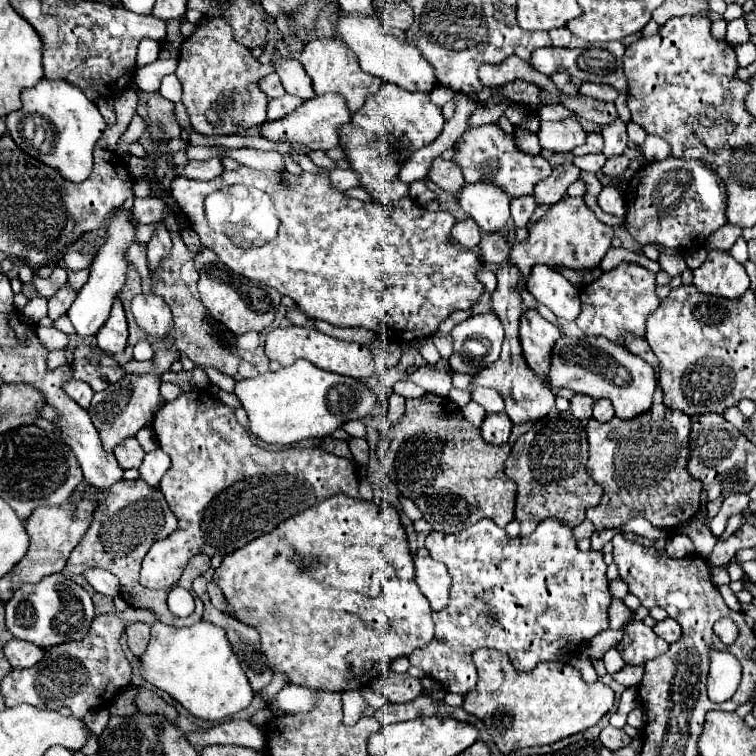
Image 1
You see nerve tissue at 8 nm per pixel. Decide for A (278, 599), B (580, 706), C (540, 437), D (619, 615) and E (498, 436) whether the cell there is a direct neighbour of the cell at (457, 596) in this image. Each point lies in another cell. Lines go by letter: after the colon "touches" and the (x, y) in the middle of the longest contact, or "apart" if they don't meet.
A: touches (430, 641)
B: touches (510, 662)
C: touches (546, 519)
D: touches (607, 613)
E: apart

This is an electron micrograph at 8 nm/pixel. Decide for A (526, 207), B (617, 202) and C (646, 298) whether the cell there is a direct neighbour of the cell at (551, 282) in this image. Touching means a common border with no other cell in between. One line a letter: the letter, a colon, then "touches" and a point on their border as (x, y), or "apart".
A: apart
B: apart
C: touches (579, 303)

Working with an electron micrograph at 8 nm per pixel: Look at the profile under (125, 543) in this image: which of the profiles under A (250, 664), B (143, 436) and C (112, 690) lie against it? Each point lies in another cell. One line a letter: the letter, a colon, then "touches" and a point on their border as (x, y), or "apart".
A: touches (202, 604)
B: apart
C: touches (146, 608)

